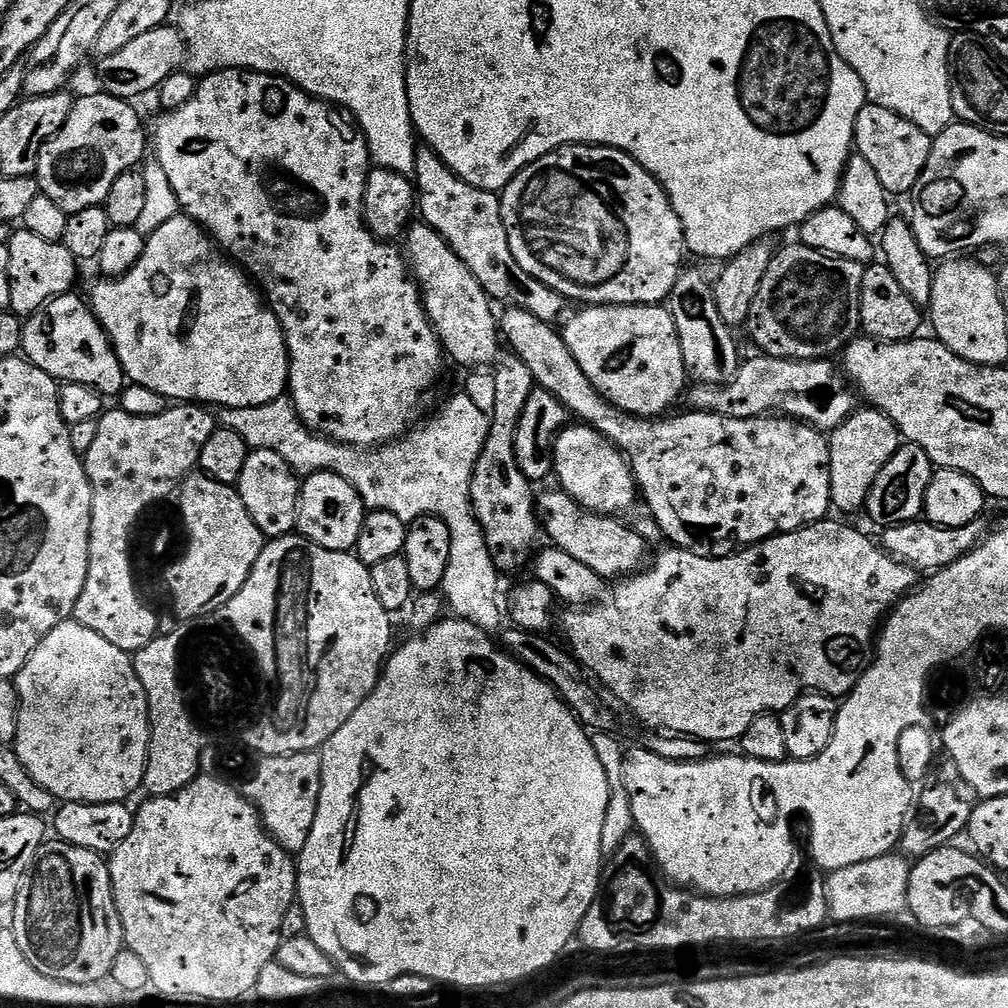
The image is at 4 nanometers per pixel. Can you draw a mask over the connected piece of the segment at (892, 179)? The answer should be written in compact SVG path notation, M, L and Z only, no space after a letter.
M868 102L856 119L856 139L854 141L855 151L878 174L878 182L893 197L900 196L903 192L911 193L915 189L918 178L930 158L933 137L918 130L914 122L906 122L898 114L886 110L882 106Z

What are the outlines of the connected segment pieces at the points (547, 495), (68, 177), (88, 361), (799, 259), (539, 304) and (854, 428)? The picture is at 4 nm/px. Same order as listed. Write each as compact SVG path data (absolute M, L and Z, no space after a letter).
M563 490L541 492L542 494L536 496L536 515L542 525L543 535L548 535L552 539L549 541L566 554L570 554L570 558L578 558L578 562L590 566L594 574L604 577L608 582L627 578L645 567L644 555L648 552L648 544L634 529L627 528L620 521L623 519L601 516L598 512L583 508L575 498Z
M103 90L81 100L79 97L62 130L40 152L34 179L41 193L54 198L54 202L69 214L101 207L118 174L133 171L145 159L146 132L144 136L144 124L132 107L129 101L110 96Z
M76 295L54 298L23 321L22 355L60 384L78 382L90 386L105 398L119 397L126 387L126 377L116 347L92 313L89 301Z
M793 242L789 248L775 253L770 262L770 270L766 270L766 278L762 278L762 286L758 286L758 294L754 294L754 302L750 306L750 314L746 331L752 335L759 351L765 356L773 356L779 360L826 360L843 353L844 349L861 335L860 327L860 287L865 265L850 262L846 258L827 256L808 248L805 244Z
M427 146L417 147L414 183L418 189L418 212L423 223L434 229L452 247L454 254L466 262L470 274L478 278L489 299L524 309L548 323L556 322L555 319L568 307L568 302L518 266L518 258L514 258L514 250L510 250L510 238L502 222L497 193L475 188L458 178L458 174L438 158L434 149Z
M871 406L865 409L865 412L853 412L845 424L830 434L830 498L835 511L856 512L859 508L861 511L868 503L868 495L878 474L882 474L886 462L890 462L902 446L902 437L894 422Z

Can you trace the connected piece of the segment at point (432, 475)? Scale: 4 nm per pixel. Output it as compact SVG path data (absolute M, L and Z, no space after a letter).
M476 370L467 376L466 393L450 397L437 410L433 420L425 419L399 440L374 448L337 444L335 440L313 432L301 422L296 407L288 398L253 408L220 408L218 420L223 427L234 430L234 434L242 434L249 449L274 450L274 454L284 459L301 477L332 472L350 482L364 501L365 509L398 514L407 525L419 516L442 518L450 530L450 566L446 566L443 599L455 619L469 620L492 634L496 627L501 627L500 614L502 618L501 601L496 601L498 569L472 509L470 482L482 446L486 446L490 434L495 383L492 373L486 370Z

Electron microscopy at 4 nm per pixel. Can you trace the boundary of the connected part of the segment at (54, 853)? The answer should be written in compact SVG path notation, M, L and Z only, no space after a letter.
M53 839L51 842L43 845L36 861L36 866L32 870L30 883L16 895L12 910L10 931L14 934L14 938L18 938L18 946L22 950L22 954L26 954L26 962L30 962L30 966L34 966L34 970L46 974L46 978L58 978L58 982L89 984L90 982L109 979L112 974L112 967L114 966L114 958L118 958L118 954L126 947L124 931L122 930L122 918L118 914L118 906L116 905L114 890L112 889L112 869L109 861L99 852L91 852L82 846L70 846L64 840Z

